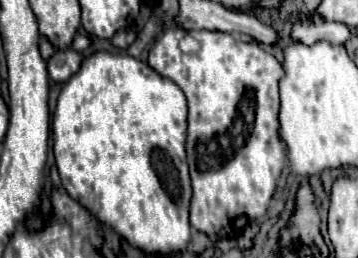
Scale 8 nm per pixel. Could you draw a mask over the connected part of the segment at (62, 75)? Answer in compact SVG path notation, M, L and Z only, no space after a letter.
M65 48L65 50L57 50L49 60L47 60L47 72L49 72L49 80L53 84L57 82L67 82L77 70L79 70L79 52Z

